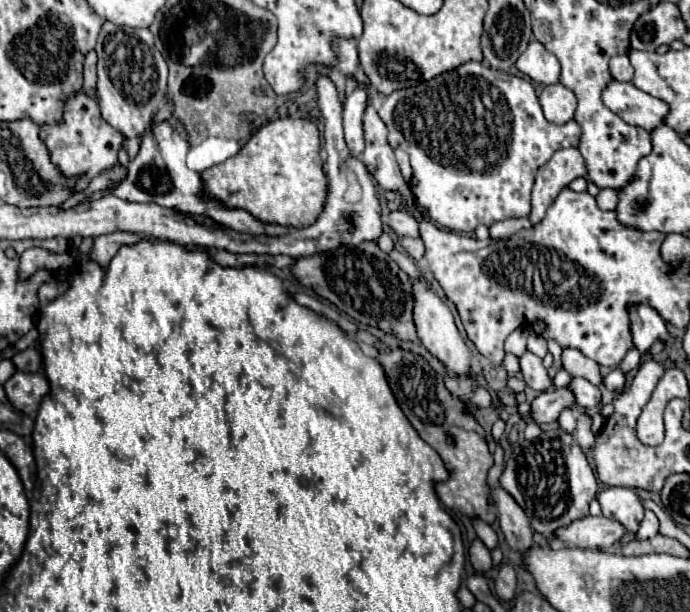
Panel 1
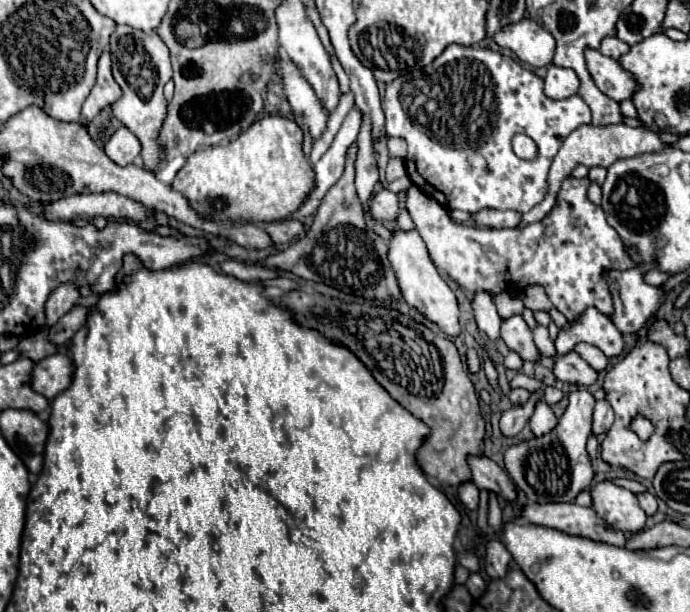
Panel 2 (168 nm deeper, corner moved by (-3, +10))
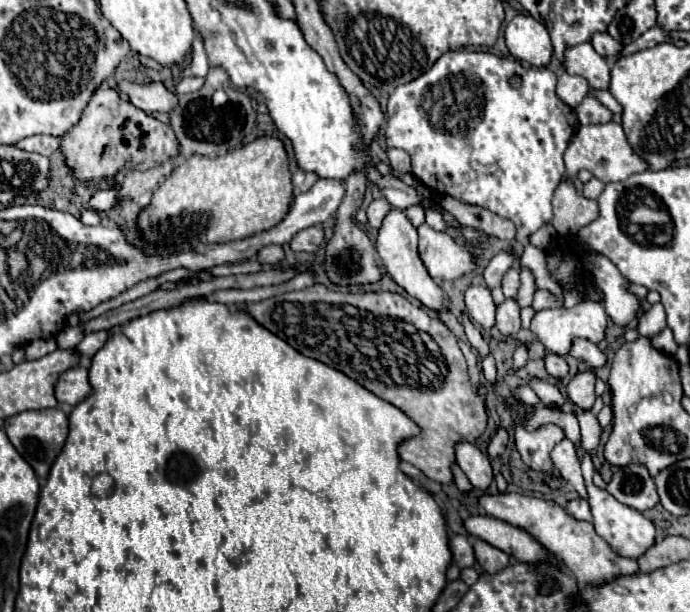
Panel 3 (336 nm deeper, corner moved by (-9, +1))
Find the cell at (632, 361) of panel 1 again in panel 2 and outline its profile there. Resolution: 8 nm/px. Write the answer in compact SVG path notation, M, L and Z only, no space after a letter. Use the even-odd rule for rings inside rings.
M587 309L579 321L571 323L569 331L559 331L559 337L555 339L557 355L569 353L579 341L595 345L607 357L619 357L625 349L623 333L597 309Z

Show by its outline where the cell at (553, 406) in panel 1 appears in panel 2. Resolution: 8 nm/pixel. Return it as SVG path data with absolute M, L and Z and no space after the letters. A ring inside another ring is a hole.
M537 389L531 393L527 403L513 405L509 411L505 411L501 415L501 433L507 437L517 435L523 429L523 425L531 419L531 415L533 415L533 411L541 399L543 399L543 389Z

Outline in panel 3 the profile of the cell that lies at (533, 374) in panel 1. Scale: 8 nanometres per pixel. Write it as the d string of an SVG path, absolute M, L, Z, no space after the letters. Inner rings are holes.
M505 298L505 302L497 306L497 310L495 310L495 326L501 330L503 336L511 336L521 328L519 304L513 298Z

